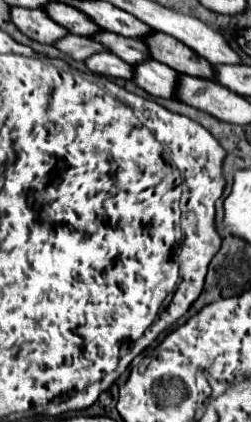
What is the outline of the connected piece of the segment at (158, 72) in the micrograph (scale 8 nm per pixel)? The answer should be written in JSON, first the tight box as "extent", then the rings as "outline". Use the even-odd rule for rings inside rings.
{"extent":[131,59,179,99],"outline":[[[151,59],[151,61],[143,61],[143,65],[133,65],[131,81],[155,97],[173,99],[177,77],[179,77],[177,71]]]}

